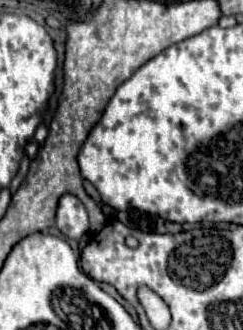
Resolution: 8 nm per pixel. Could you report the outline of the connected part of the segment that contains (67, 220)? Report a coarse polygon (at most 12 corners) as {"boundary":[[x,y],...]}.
{"boundary":[[64,194],[56,226],[70,240],[88,232],[88,214],[76,196]]}

